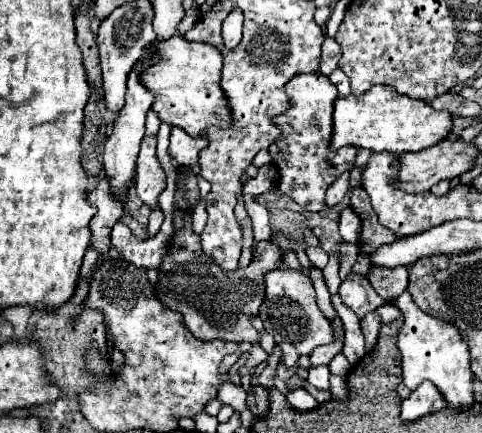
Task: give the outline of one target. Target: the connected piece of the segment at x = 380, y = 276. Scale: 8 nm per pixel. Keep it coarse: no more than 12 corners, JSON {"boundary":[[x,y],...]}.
{"boundary":[[372,267],[368,279],[382,299],[406,291],[408,267]]}

